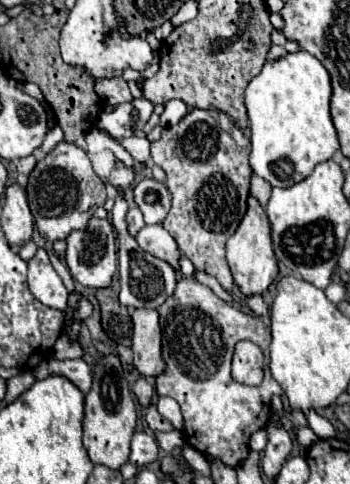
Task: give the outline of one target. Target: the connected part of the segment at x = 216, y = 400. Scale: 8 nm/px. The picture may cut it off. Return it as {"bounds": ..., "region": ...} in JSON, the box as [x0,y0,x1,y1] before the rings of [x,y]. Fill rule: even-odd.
{"bounds":[156,278,284,468],"region":[[[182,278],[174,294],[158,306],[162,326],[162,358],[166,370],[156,376],[156,392],[178,400],[184,416],[184,442],[202,454],[218,458],[224,466],[238,468],[248,456],[248,440],[254,432],[270,422],[272,396],[282,396],[284,390],[272,376],[266,376],[258,388],[244,386],[232,380],[230,362],[234,346],[240,340],[256,342],[268,350],[268,334],[264,324],[228,302],[220,300],[208,286],[194,278]]]}

